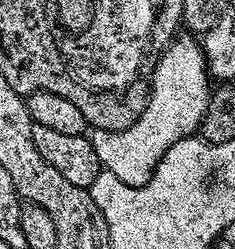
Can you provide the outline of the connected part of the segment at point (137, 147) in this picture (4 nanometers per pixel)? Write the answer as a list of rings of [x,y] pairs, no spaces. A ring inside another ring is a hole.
[[[192,35],[177,36],[165,44],[160,60],[156,62],[152,72],[152,87],[148,90],[148,102],[142,115],[133,125],[117,133],[96,131],[91,134],[90,140],[94,147],[94,155],[98,155],[103,172],[118,175],[118,179],[127,185],[145,185],[151,179],[156,164],[182,139],[193,136],[199,130],[202,119],[206,115],[208,96],[212,94],[214,85],[208,72],[208,59],[204,55],[201,42]]]

